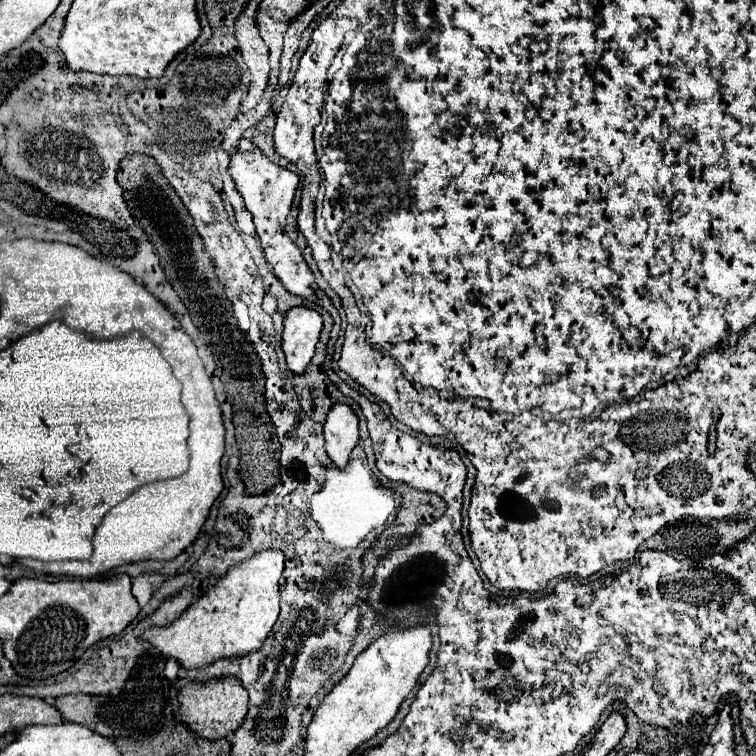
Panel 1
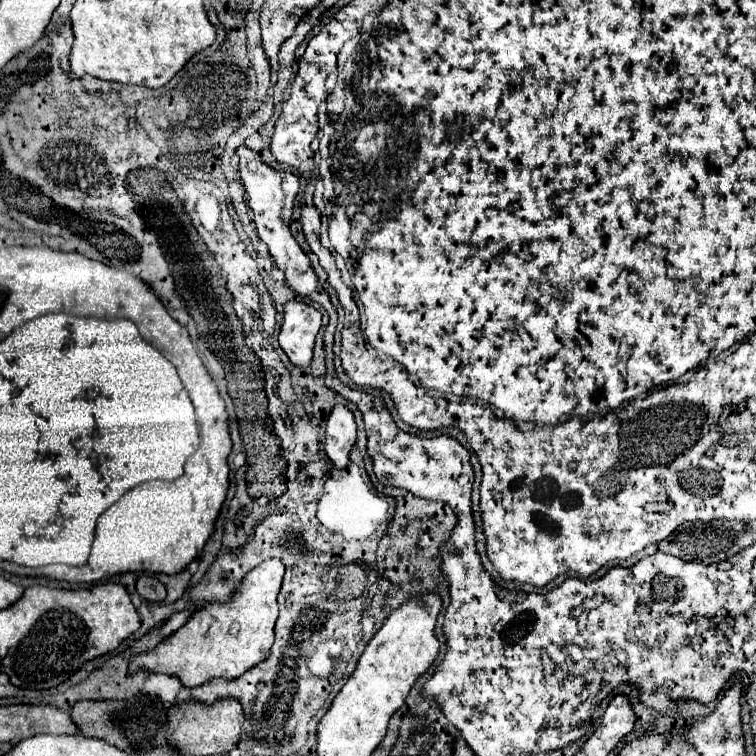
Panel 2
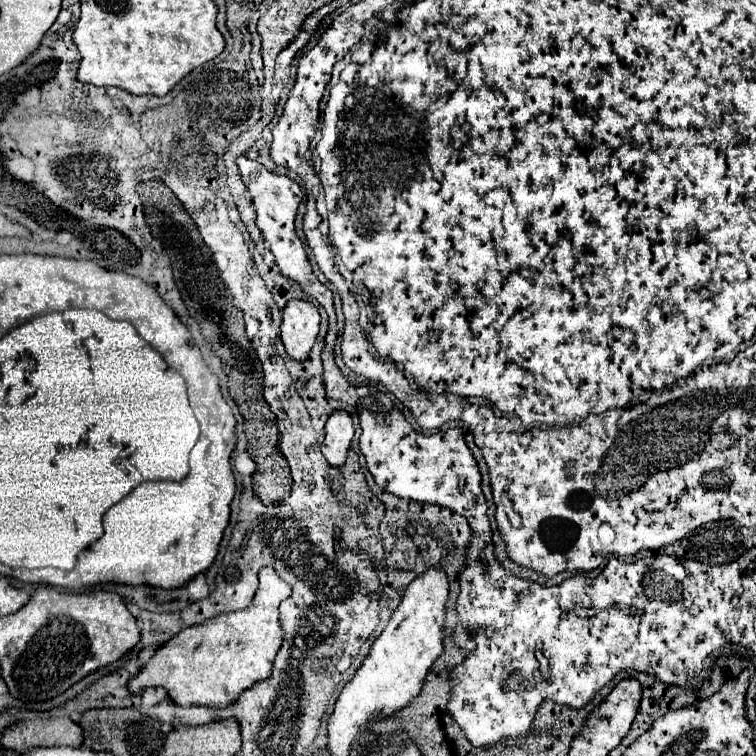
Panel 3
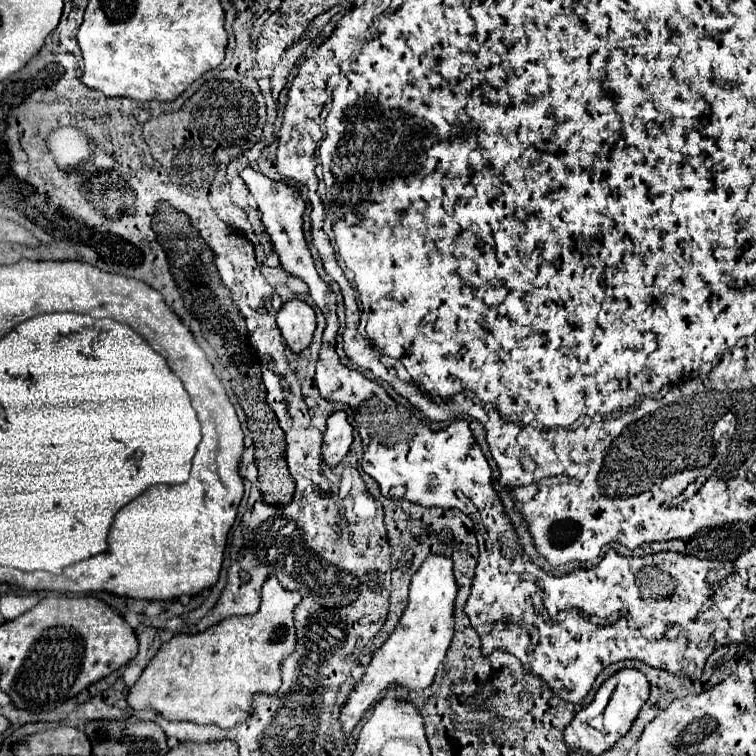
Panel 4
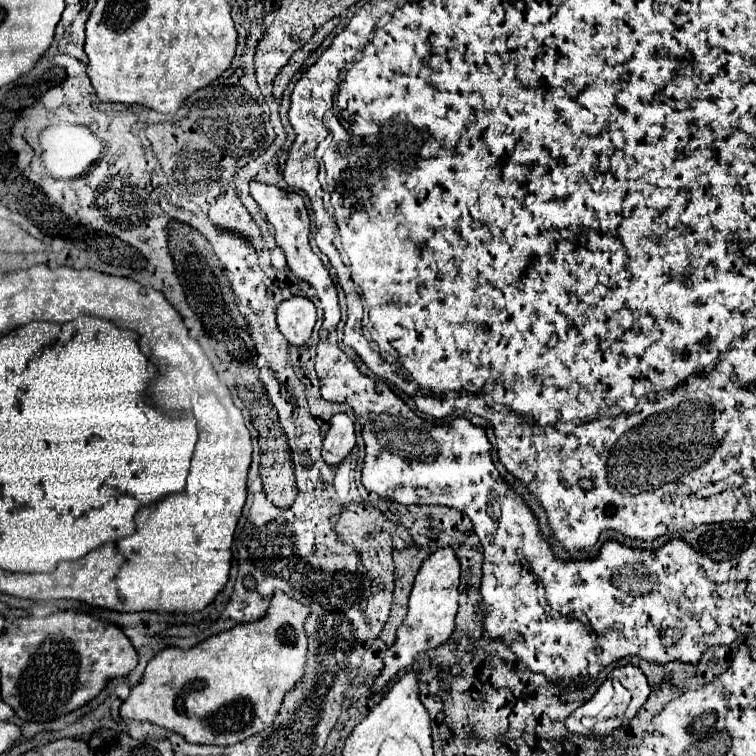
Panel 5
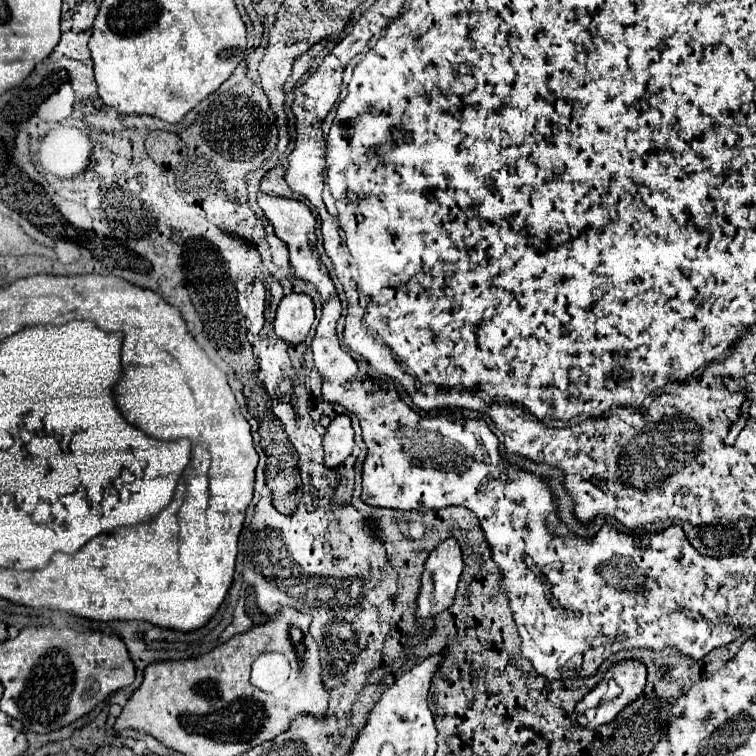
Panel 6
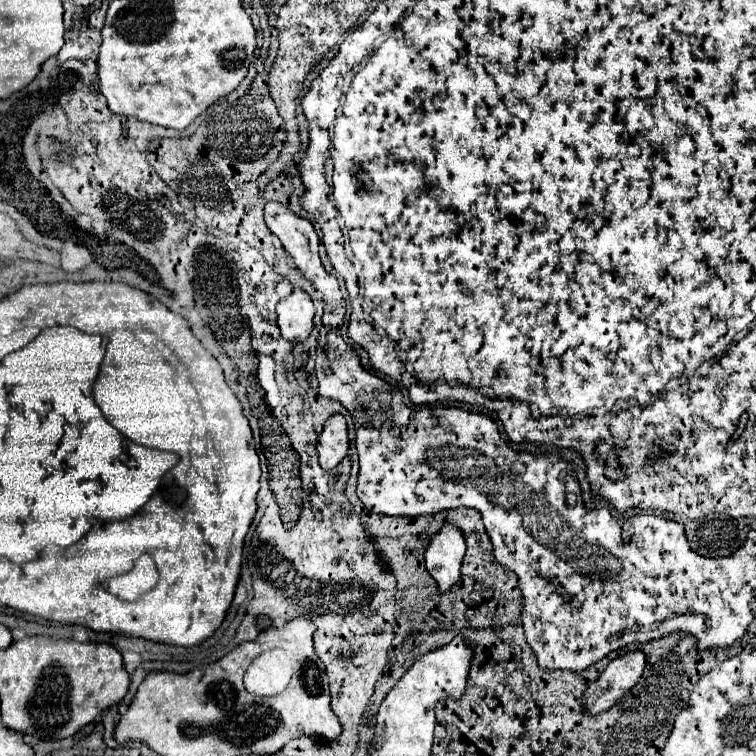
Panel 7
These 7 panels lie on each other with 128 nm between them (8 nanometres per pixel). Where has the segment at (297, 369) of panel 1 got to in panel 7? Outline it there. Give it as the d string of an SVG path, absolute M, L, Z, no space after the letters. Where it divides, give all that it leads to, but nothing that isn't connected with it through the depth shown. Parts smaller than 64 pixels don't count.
M294 290L288 298L278 302L278 328L288 342L304 342L312 330L314 304L304 290Z

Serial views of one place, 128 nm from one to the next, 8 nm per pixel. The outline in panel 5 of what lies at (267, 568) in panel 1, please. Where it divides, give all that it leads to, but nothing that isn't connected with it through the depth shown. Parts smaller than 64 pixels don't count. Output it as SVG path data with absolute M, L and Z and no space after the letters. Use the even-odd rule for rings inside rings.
M276 590L264 618L250 624L236 624L236 628L214 634L208 640L188 650L174 646L164 648L148 662L140 684L136 684L130 696L124 700L120 708L120 716L154 722L162 728L178 732L192 744L226 746L226 744L236 744L252 734L258 734L260 730L272 724L284 694L300 680L304 672L304 662L306 662L304 620L308 614L310 608L306 604L300 604L298 600L286 596L282 590ZM262 664L286 664L284 678L282 676L272 678L270 670L264 670L266 666Z

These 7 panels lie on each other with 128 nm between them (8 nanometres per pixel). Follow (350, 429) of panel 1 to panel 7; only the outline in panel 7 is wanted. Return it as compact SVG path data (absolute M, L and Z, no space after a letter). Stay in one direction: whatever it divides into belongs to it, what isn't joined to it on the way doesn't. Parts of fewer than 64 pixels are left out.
M336 414L330 420L326 420L324 430L318 438L316 450L318 450L318 458L320 458L320 466L324 470L332 470L334 466L338 466L342 462L342 458L348 456L348 426L344 416Z

